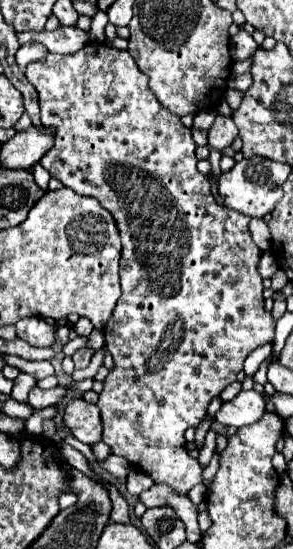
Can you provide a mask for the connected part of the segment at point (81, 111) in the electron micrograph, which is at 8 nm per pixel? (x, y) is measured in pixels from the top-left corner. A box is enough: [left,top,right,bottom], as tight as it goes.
[25,42,275,496]

